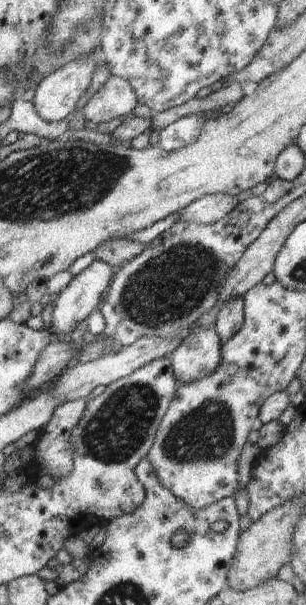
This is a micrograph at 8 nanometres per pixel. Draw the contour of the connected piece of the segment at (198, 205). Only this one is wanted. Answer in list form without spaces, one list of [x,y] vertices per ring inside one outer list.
[[[227,194],[205,195],[177,211],[180,217],[175,223],[215,223],[231,213],[238,203],[236,197]]]

